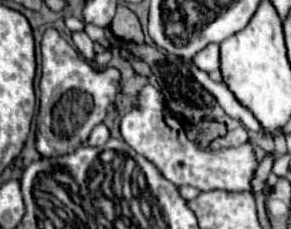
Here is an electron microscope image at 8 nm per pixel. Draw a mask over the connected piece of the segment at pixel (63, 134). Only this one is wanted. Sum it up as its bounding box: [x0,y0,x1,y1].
[37,29,121,157]

